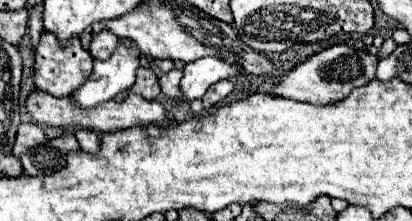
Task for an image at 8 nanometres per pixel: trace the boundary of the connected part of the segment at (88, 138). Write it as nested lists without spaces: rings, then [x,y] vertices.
[[[79,129],[79,131],[75,133],[75,137],[77,137],[77,143],[79,143],[79,147],[81,147],[83,151],[95,153],[95,151],[99,149],[97,133],[93,133],[93,131],[89,131],[89,129]]]

